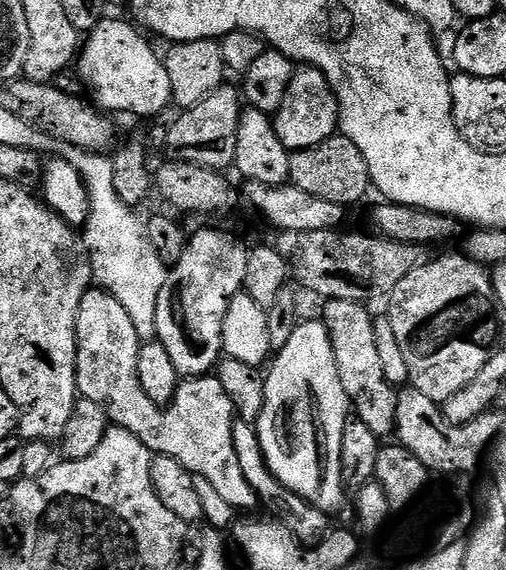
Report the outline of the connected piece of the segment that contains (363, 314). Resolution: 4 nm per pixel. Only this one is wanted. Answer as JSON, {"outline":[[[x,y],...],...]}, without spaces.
{"outline":[[[326,301],[323,304],[321,320],[326,322],[326,330],[332,343],[332,355],[336,355],[336,367],[340,375],[340,383],[344,383],[346,400],[353,416],[362,421],[366,427],[380,439],[393,434],[396,430],[396,407],[398,406],[398,393],[395,386],[388,383],[388,378],[384,376],[382,360],[376,348],[376,328],[375,318],[370,318],[370,313],[365,304],[360,301]]]}

